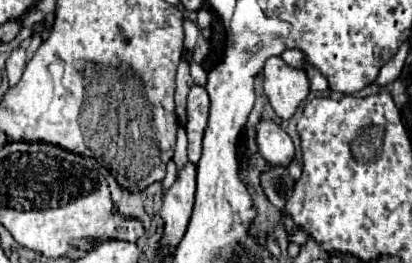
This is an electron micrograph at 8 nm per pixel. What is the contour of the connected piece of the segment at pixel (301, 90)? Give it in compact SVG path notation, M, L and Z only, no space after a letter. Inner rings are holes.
M270 57L264 65L264 93L270 99L270 105L282 119L290 119L296 111L296 107L308 97L310 93L310 83L304 71L288 67L280 57Z

